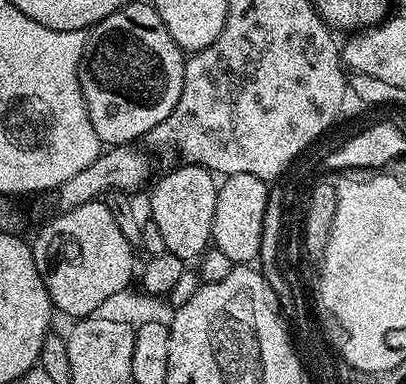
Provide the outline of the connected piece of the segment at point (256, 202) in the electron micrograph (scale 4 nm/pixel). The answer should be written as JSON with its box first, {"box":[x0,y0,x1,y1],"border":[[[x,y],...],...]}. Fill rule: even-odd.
{"box":[212,174,270,264],"border":[[[245,174],[227,175],[219,183],[214,204],[214,224],[212,225],[212,242],[215,249],[222,251],[234,264],[252,264],[259,259],[262,248],[263,218],[270,204],[269,183],[258,176]]]}

